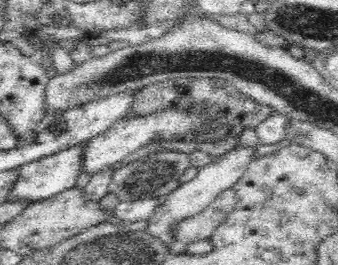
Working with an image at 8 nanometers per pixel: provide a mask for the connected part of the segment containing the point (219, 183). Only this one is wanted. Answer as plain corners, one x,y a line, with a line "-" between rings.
260,142
256,145
244,145
242,143
238,143
234,148
221,154
219,156
215,156
210,163
202,166
197,170
197,174
190,181
176,187
172,192
168,193
164,196
164,200
162,202
162,206
156,210
156,214
152,216
149,220
149,225
146,228
146,233
150,233
150,235
164,241
166,244
170,244
173,242
173,236
169,232
169,226
172,222
177,221
180,223
181,220
187,219
188,216
195,215
196,213
202,212
204,208
206,208
219,194
224,190
228,190
229,188
233,188
234,184
246,174
246,170
248,170
248,166
252,164
253,160
256,158
256,148
260,145

